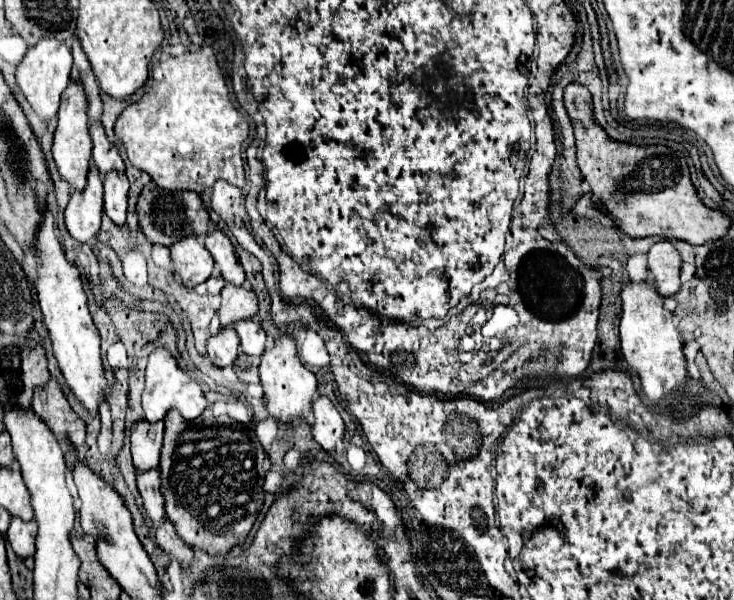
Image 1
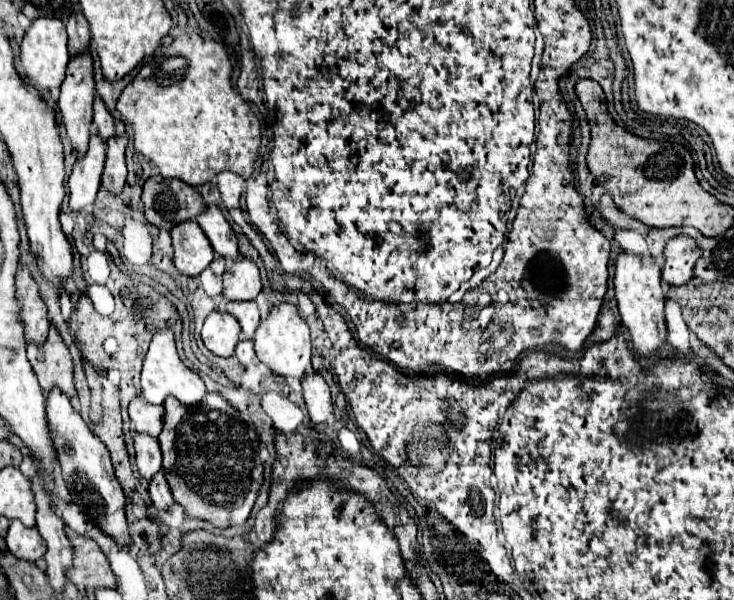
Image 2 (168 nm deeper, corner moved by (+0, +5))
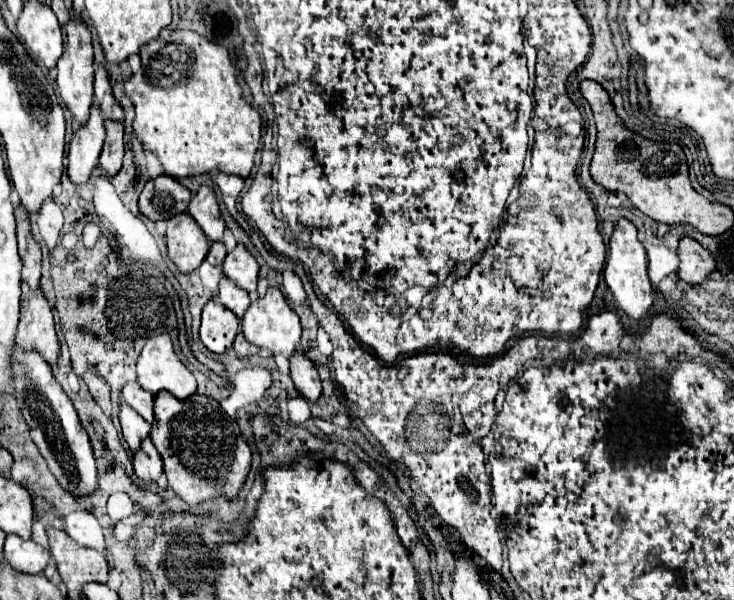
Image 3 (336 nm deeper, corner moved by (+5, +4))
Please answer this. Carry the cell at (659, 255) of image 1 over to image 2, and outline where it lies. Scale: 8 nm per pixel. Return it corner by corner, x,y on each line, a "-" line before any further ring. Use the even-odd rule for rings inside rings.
686,235
672,237
664,247
664,267
662,267
662,281
668,285
684,285
692,279
692,269
700,251
694,239

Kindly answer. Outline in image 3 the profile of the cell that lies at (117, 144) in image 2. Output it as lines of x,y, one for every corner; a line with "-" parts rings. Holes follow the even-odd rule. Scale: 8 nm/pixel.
105,122
107,128
107,138
99,156
99,166
105,174
115,176
121,170
121,160
123,160
123,122

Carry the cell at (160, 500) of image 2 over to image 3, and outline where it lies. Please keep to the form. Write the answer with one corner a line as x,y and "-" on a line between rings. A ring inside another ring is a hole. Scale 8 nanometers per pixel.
145,438
141,442
141,452
135,452
133,454
133,468
135,468
135,474
141,478
141,480
157,480
163,472
163,462
161,462
161,456
157,452
157,448
153,446
151,438

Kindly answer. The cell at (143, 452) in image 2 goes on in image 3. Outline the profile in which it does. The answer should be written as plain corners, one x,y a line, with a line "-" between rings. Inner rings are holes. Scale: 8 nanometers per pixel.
123,400
119,404
119,422
121,422
121,430
123,430
123,438
129,444
129,448
135,452
141,448
141,440
145,436
149,436
151,424
147,424
137,412
133,412
133,408
125,406

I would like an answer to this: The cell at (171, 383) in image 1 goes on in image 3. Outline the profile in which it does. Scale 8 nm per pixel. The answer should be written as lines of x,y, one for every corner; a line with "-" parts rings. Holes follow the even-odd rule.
169,334
147,340
137,362
137,380
151,394
167,390
179,400
189,398
197,390
195,376
177,358

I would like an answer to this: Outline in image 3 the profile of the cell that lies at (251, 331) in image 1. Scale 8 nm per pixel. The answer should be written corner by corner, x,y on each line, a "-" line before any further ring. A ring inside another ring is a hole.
221,276
219,282
219,294
217,294
219,302
225,304
231,312
235,312
239,318
243,316
243,312
249,308
251,300
249,294
243,288
237,288
237,284
233,284
227,276

